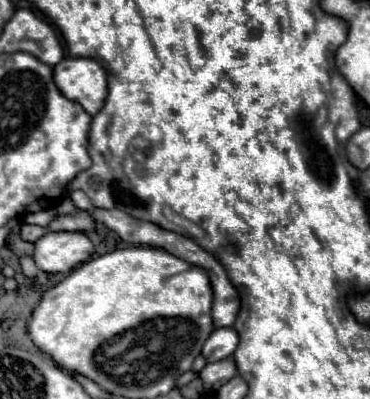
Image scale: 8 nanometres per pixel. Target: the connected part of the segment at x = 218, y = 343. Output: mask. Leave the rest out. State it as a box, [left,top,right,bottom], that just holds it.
[201,328,239,362]

